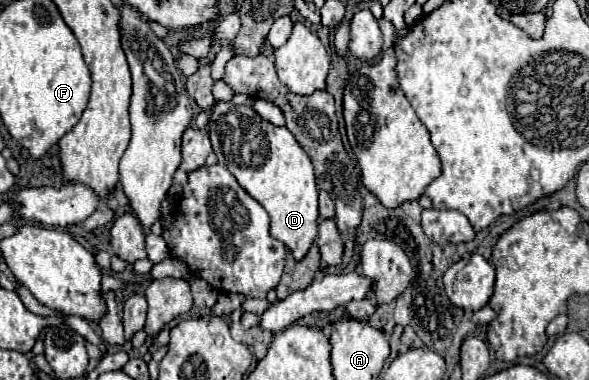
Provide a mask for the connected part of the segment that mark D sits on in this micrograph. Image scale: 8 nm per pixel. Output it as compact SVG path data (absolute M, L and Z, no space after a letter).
M231 102L215 104L207 130L219 164L227 166L247 194L271 216L271 236L283 242L295 260L303 260L319 236L319 190L307 152L285 126L273 126L253 108Z

